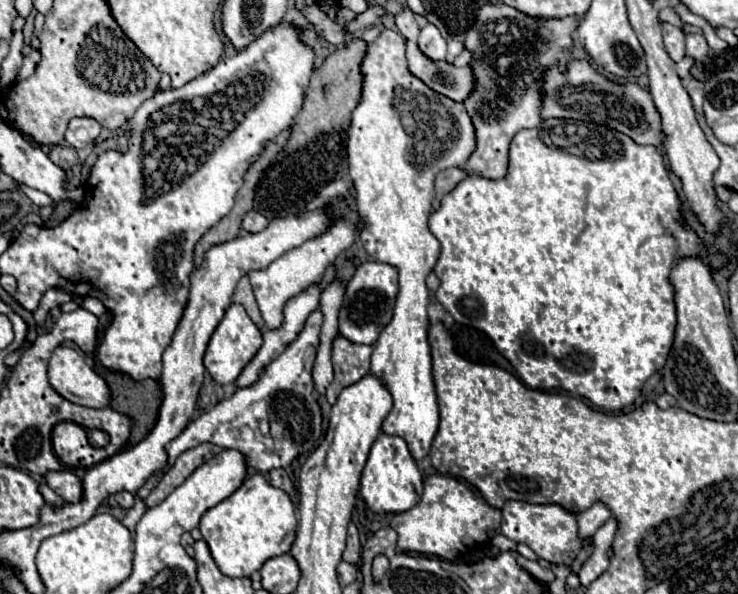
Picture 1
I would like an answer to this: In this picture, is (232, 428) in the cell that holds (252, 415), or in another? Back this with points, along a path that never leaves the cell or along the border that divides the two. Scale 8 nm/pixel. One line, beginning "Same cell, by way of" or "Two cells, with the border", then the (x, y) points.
Same cell, by way of (241, 420)

